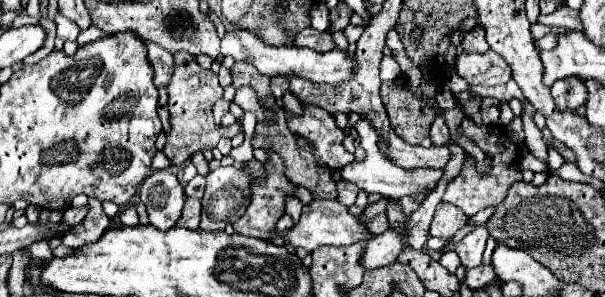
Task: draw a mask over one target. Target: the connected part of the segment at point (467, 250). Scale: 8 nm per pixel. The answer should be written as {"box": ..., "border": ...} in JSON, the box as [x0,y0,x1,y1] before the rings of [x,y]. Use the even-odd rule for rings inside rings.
{"box":[453,225,489,271],"border":[[[479,225],[463,241],[453,245],[453,251],[459,255],[461,265],[465,267],[465,271],[469,271],[471,267],[479,267],[481,265],[481,257],[483,257],[483,251],[485,251],[487,237],[489,237],[487,235],[487,227]]]}

